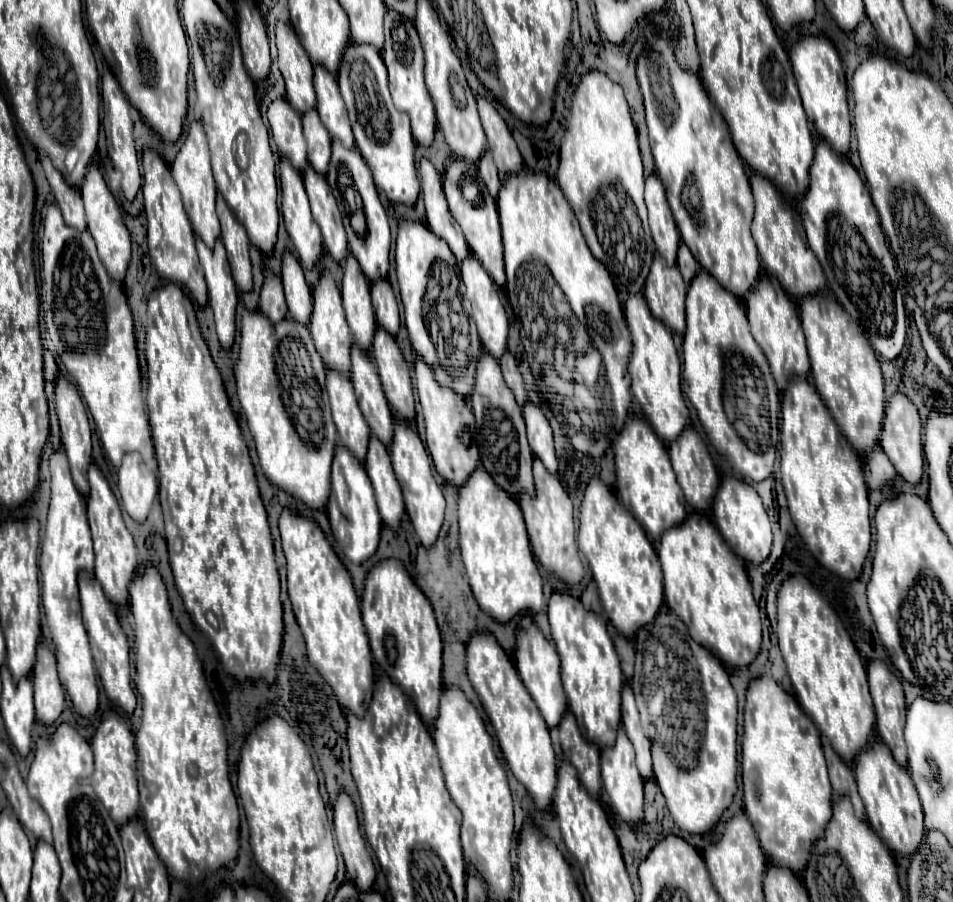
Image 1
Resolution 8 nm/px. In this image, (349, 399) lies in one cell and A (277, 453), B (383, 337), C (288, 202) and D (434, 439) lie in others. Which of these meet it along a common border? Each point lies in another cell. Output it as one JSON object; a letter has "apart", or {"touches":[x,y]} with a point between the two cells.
{"A":{"touches":[330,407]},"B":"apart","C":"apart","D":"apart"}

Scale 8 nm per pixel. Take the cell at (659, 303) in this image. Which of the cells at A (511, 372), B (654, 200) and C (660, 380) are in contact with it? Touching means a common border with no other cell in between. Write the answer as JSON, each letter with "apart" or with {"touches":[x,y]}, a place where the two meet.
{"A":"apart","B":{"touches":[664,259]},"C":{"touches":[653,316]}}

